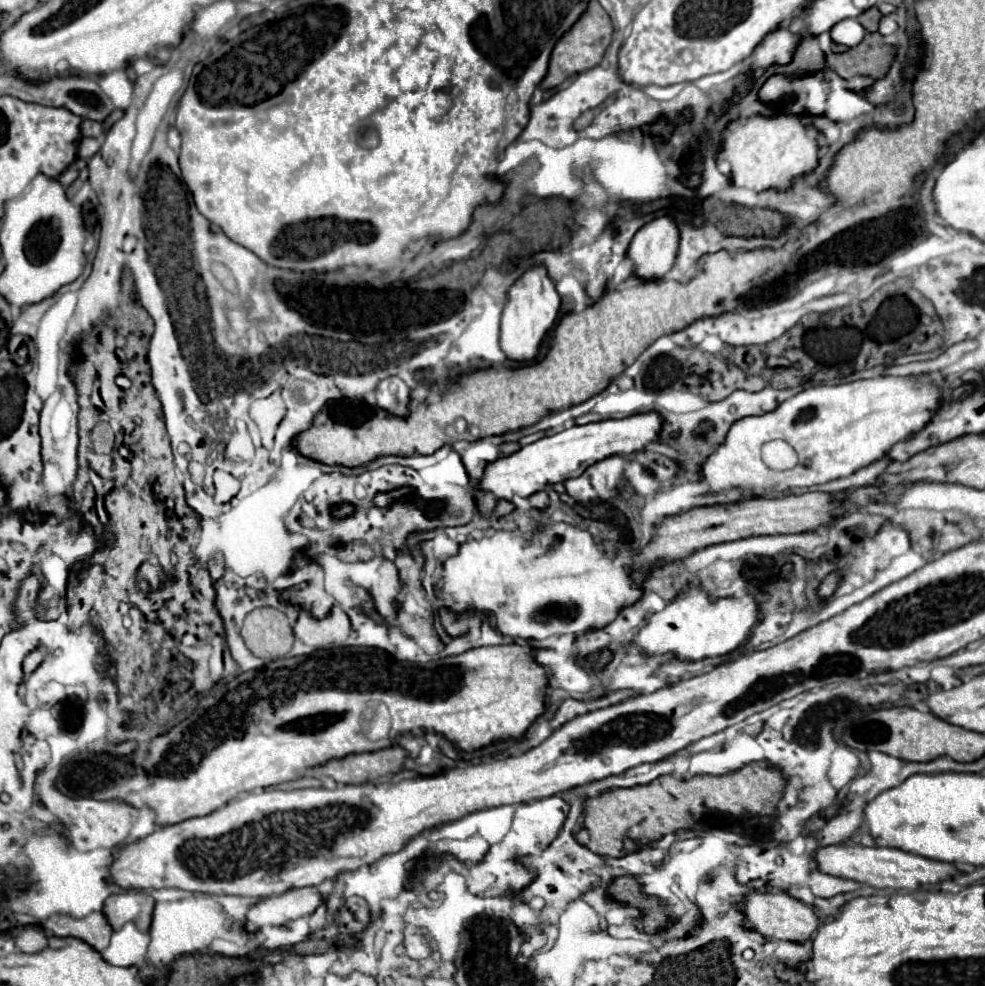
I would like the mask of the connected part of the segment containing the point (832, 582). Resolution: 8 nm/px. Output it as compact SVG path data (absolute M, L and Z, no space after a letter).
M830 573L824 581L822 581L822 585L820 585L820 589L818 589L818 595L820 597L830 597L832 593L834 593L834 589L838 587L838 581L840 581L840 577L838 577L838 573Z

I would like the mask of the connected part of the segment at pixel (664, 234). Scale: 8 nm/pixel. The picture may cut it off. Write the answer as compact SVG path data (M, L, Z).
M660 217L646 223L634 235L628 249L632 273L642 281L662 279L676 259L676 249L678 229L670 217Z

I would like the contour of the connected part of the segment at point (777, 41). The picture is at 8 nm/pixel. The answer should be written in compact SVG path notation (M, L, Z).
M778 29L768 35L754 51L754 61L750 63L752 77L762 75L770 65L786 65L792 59L792 51L800 39L800 33L790 33L788 29Z

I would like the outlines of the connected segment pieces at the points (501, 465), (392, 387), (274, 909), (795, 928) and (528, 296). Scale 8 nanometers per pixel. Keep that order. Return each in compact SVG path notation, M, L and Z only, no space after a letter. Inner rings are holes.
M656 411L638 413L624 419L606 419L588 425L572 425L558 433L546 435L530 445L520 447L512 455L498 457L486 463L482 481L478 483L480 491L492 493L496 501L512 501L514 495L530 497L538 491L544 491L544 485L562 483L574 477L580 477L590 465L608 459L612 455L632 455L642 451L648 443L658 441L662 431L662 417Z
M388 377L376 389L378 407L394 417L404 419L410 413L410 393L412 389L400 377Z
M316 887L288 889L282 895L264 897L252 903L244 915L244 929L248 933L256 933L264 925L282 927L294 919L312 915L322 903L324 897Z
M750 893L744 901L744 913L746 913L746 921L748 925L752 925L758 933L768 935L772 939L780 939L780 941L796 941L802 943L806 939L810 939L820 923L818 923L818 915L814 913L814 909L786 893Z
M534 267L526 271L508 291L508 305L502 315L502 329L500 329L500 349L510 361L532 361L540 353L540 345L548 331L556 325L560 313L560 295L552 279L548 279L544 267Z

